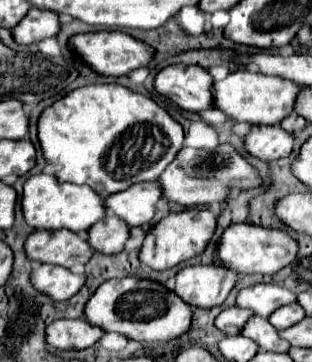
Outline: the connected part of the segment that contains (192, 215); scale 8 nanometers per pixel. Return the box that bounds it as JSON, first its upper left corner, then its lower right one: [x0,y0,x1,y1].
[139,207,217,271]

